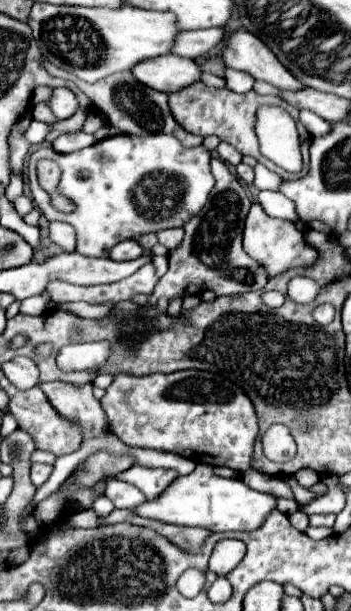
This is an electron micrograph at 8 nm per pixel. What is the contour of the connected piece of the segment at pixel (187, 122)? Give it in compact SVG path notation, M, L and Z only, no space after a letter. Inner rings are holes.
M197 82L197 84L189 84L189 88L181 88L181 92L171 92L169 94L169 108L171 108L173 118L177 120L177 124L181 124L181 128L185 128L187 132L197 134L197 136L211 136L211 134L219 136L223 142L229 142L231 146L235 146L241 154L253 156L257 162L265 164L269 170L277 172L285 180L295 180L295 178L307 174L307 160L309 160L307 142L309 142L309 132L299 122L299 110L295 106L287 104L285 100L281 100L279 96L259 96L253 90L247 92L247 94L237 94L237 92L229 90L229 88L213 88L213 86L207 86L203 82ZM263 104L285 106L285 110L295 118L297 130L299 130L299 136L301 136L301 142L303 142L303 148L301 148L301 152L303 152L303 170L301 172L293 172L293 174L285 172L283 168L279 168L277 164L273 164L271 160L261 156L259 144L257 144L257 136L255 136L255 130L253 130L253 120L255 120L255 110L259 106L263 106Z

